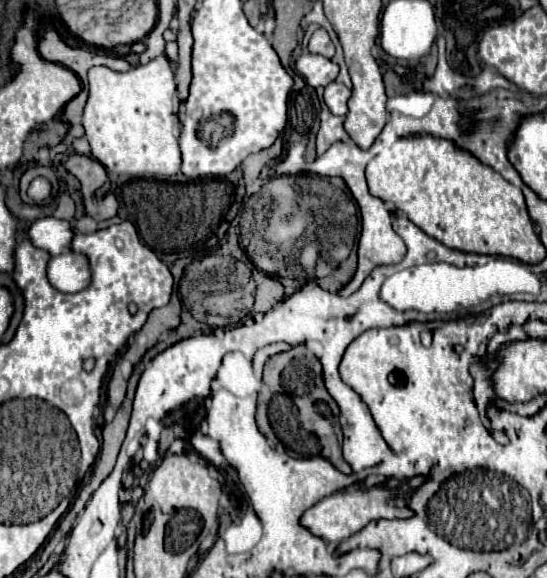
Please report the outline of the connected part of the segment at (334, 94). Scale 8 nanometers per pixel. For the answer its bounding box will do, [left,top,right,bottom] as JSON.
[323,83,351,115]

